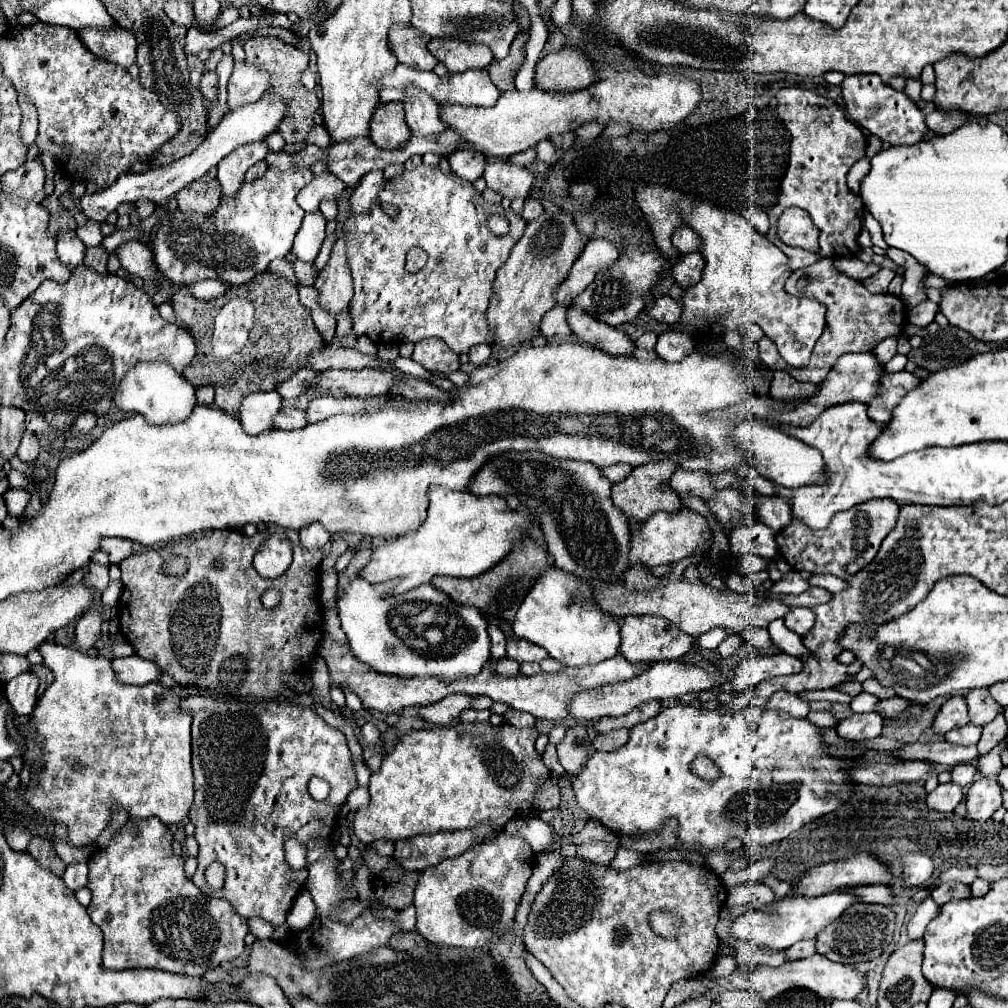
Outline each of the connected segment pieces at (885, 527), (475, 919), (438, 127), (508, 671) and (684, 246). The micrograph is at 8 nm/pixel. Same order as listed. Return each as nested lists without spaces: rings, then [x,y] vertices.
[[[868,500],[852,506],[846,512],[836,514],[828,528],[810,530],[804,522],[794,518],[786,528],[776,534],[776,544],[782,558],[792,566],[792,570],[806,570],[810,574],[832,574],[838,578],[848,578],[860,572],[876,556],[882,540],[894,530],[898,518],[898,504],[892,500]]]
[[[498,834],[494,842],[482,842],[456,858],[446,858],[426,868],[416,884],[416,930],[432,944],[456,948],[480,948],[494,936],[506,934],[532,874],[534,852],[520,836]]]
[[[416,90],[412,98],[404,100],[404,106],[406,106],[406,122],[414,134],[436,138],[440,132],[446,130],[446,124],[438,112],[440,106],[432,102],[428,94],[422,94],[422,90]]]
[[[512,658],[492,660],[490,668],[496,670],[498,674],[504,674],[504,676],[516,676],[516,674],[520,674],[520,664],[516,660],[512,660]]]
[[[680,226],[672,234],[672,244],[680,250],[680,254],[690,254],[690,252],[698,252],[702,240],[690,226]]]

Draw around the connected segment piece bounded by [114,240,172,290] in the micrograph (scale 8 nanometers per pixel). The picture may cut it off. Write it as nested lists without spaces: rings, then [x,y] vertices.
[[[128,240],[128,242],[120,244],[114,252],[118,254],[122,268],[126,268],[132,276],[138,276],[138,278],[150,282],[152,286],[156,284],[166,290],[172,286],[172,282],[160,274],[158,266],[154,262],[154,252],[152,252],[152,248],[148,248],[146,242]]]

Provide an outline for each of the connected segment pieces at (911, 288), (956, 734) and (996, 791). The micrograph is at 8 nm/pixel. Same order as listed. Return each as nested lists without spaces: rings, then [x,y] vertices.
[[[886,250],[886,256],[892,258],[900,268],[904,268],[904,284],[902,284],[902,298],[908,306],[916,306],[920,302],[924,302],[926,296],[926,288],[924,288],[924,278],[928,274],[928,270],[916,262],[910,254],[902,252],[902,250]]]
[[[966,724],[966,726],[962,726],[962,728],[950,730],[950,732],[948,732],[944,738],[946,738],[946,742],[952,742],[952,744],[970,746],[970,744],[978,744],[980,734],[982,734],[982,728],[980,728],[980,726]]]
[[[978,778],[966,794],[968,818],[986,822],[1002,806],[1002,788],[996,780]]]

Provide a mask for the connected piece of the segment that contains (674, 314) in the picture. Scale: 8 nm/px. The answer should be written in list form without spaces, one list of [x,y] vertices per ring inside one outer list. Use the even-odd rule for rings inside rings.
[[[668,294],[656,298],[654,300],[654,306],[650,310],[650,316],[652,318],[656,318],[658,322],[666,322],[666,324],[680,322],[680,314],[682,314],[680,304],[672,296],[668,296]]]

